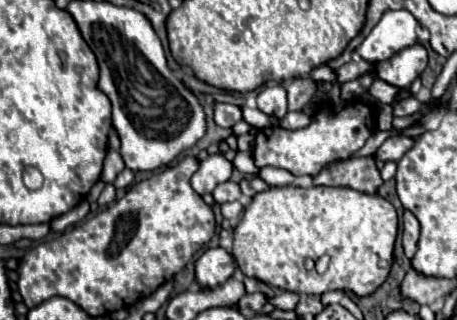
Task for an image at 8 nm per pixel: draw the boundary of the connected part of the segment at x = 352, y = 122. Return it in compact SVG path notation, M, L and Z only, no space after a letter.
M353 101L345 105L337 115L331 115L329 109L321 107L319 113L315 113L315 119L309 127L289 131L283 127L265 127L257 131L253 159L257 167L279 167L289 171L295 177L311 175L315 177L327 163L337 159L347 159L355 151L359 151L369 135L373 133L373 107L365 105L361 101Z

